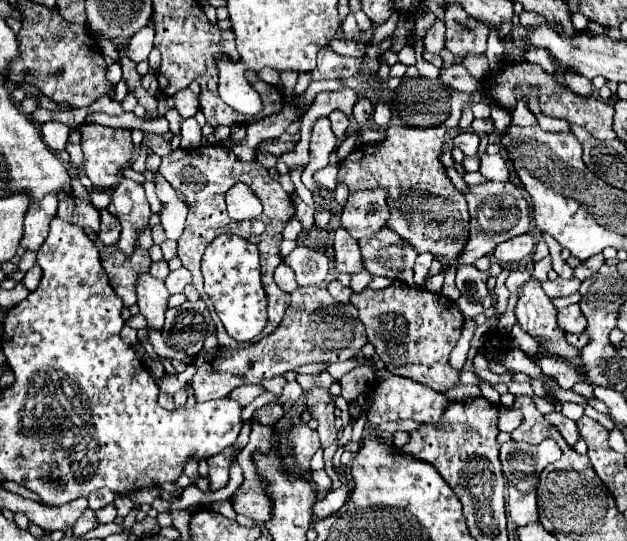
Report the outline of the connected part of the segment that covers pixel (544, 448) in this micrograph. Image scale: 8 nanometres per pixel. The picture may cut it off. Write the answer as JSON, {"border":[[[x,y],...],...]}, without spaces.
{"border":[[[546,439],[540,445],[528,445],[528,443],[516,443],[508,441],[502,443],[500,447],[500,461],[502,461],[502,471],[506,477],[506,491],[508,491],[508,501],[510,501],[510,517],[516,525],[528,525],[538,521],[538,507],[536,507],[536,487],[538,487],[538,477],[542,469],[548,463],[554,463],[556,459],[562,457],[562,451],[554,439]]]}

